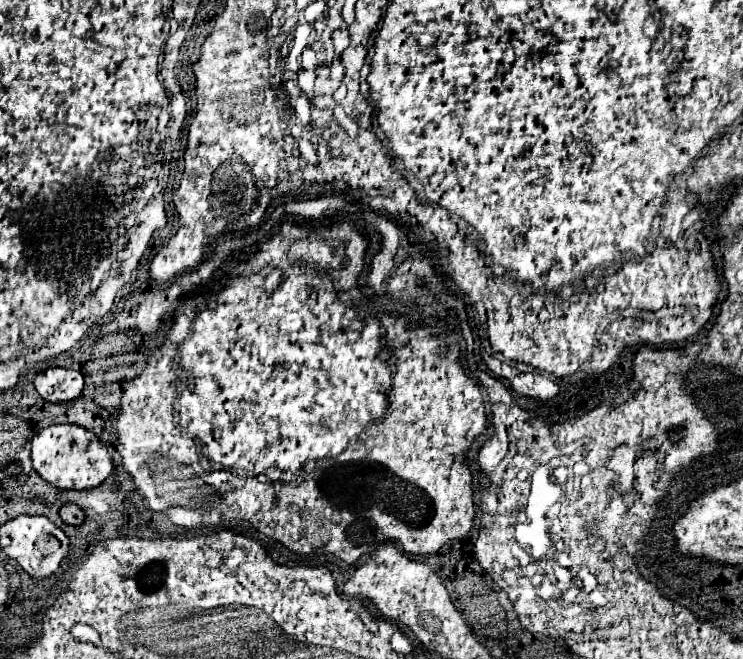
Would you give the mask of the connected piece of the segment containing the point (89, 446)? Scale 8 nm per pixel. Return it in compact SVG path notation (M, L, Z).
M56 424L36 432L32 438L32 464L46 482L60 490L96 488L112 472L108 446L100 442L92 430L78 424Z

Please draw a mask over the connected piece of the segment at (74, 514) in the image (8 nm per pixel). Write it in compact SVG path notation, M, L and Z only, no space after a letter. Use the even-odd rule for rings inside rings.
M64 504L60 508L60 518L66 522L66 524L72 524L72 526L80 526L84 522L84 510L76 504Z

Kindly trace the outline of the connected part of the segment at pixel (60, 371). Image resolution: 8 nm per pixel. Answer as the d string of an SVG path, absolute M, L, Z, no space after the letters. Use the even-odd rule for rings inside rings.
M46 368L34 378L38 394L46 402L70 402L84 390L84 376L78 370L68 368Z

